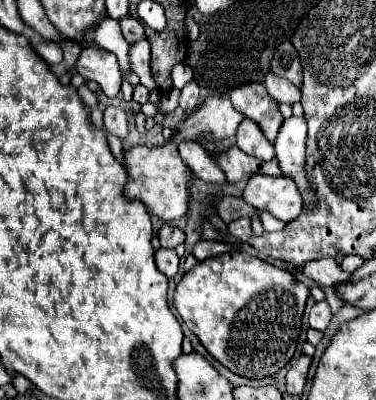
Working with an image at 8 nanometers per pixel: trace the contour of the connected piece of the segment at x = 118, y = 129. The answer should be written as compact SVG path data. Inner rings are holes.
M109 106L105 110L105 116L103 116L103 122L105 122L105 130L113 136L117 136L119 140L125 140L127 134L129 134L129 122L127 122L127 114L123 108L115 108L115 106Z

